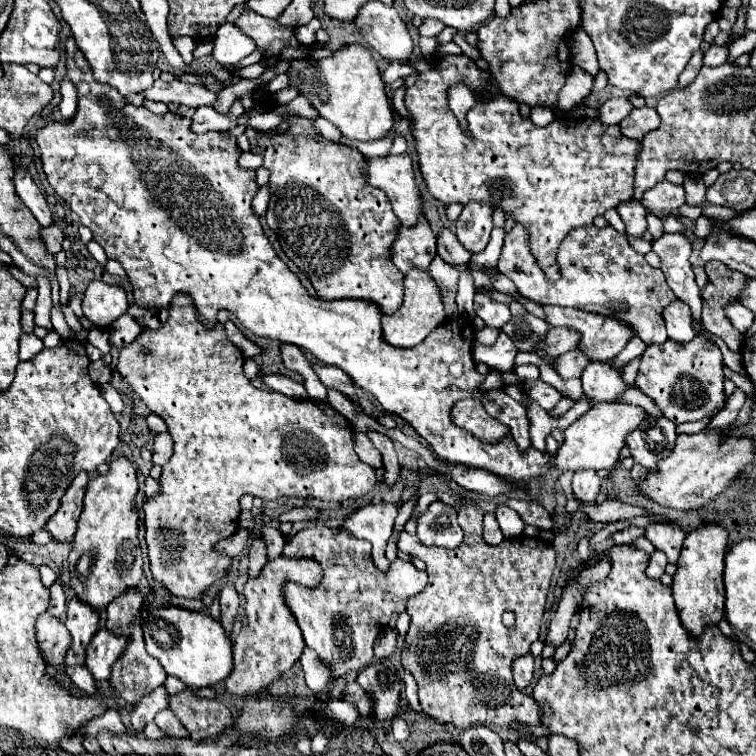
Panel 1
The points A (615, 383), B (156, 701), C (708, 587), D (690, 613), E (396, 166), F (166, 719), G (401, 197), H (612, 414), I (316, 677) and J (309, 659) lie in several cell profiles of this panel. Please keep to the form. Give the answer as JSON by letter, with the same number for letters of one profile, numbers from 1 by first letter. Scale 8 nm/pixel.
{"A":1,"B":2,"C":3,"D":3,"E":4,"F":5,"G":4,"H":6,"I":7,"J":7}

